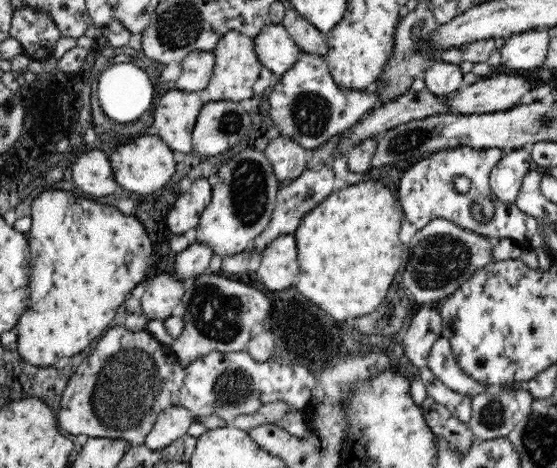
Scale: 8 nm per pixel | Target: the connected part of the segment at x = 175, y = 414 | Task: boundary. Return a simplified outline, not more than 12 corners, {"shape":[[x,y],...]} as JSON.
{"shape":[[166,407],[144,443],[163,449],[187,434],[195,416]]}

